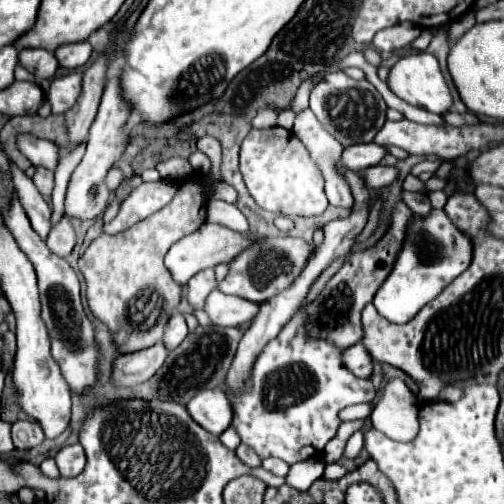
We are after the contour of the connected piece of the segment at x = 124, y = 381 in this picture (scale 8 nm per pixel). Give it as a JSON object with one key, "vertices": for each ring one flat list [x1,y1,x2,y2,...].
{"vertices":[[159,341,149,349,141,349,137,353,125,353,117,357,113,365,113,383,115,385,139,385,155,375,155,371,163,365,169,351]]}

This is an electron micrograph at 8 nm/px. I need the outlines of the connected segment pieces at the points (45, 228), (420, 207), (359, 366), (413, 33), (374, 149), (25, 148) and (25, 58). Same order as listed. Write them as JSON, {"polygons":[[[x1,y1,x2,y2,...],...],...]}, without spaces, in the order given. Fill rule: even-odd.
{"polygons":[[[9,159,9,169,11,169,15,191,21,199,21,207,25,209,35,233,41,239,47,239,47,235,51,231,51,221,49,221,51,219,51,209,49,209,47,201,41,197,41,193,33,185,33,181,21,169,15,169,11,159]],[[401,191,401,195,403,195,403,199,405,199,405,205,411,209,411,213,415,215,415,217,425,217,425,215,429,215,431,213,431,203,429,203,429,199,427,199,427,195,423,195,423,193,405,193,405,191]],[[361,343,345,349,343,363,357,377,371,377,373,373,373,357,369,357,369,351]],[[395,25,395,27,379,31,373,37,371,45,379,53,393,53,393,51,409,45,411,41,415,41,419,33,421,33,421,27,417,27,417,25]],[[361,143,347,147,343,151,341,163,351,171,361,171,373,165,379,165,379,161,387,155,387,147,379,147,377,143]],[[19,135,17,145,21,153,35,165,35,167,45,167,49,171,55,171,59,163,59,149,51,141,37,139,33,135]],[[21,49,19,65,33,73,37,79,51,79,59,67,55,55,45,49]]]}

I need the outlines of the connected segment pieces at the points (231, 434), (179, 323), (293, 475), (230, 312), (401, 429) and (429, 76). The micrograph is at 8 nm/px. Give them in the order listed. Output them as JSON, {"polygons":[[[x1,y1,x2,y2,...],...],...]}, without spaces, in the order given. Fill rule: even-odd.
{"polygons":[[[229,427,229,429,225,429,223,433,221,433,221,443,225,445,225,447,229,447,229,449,237,449,237,445,241,443,241,439,237,437,237,431,233,429,233,427]],[[173,313,167,323,165,335,163,335,163,343,167,345,167,349,175,349,185,337,187,337,185,317,183,317,183,313]],[[321,455,311,457,307,461,299,461,299,463,291,465,291,469,287,473,287,485,297,487,299,491,307,491,313,481,323,477,323,469,325,469,325,459]],[[213,291,207,297,205,311,213,319,215,325,221,327,237,327,247,321,253,321,255,315,259,313,259,305,253,301,245,301,241,297,225,295,221,291]],[[401,379,383,387,383,397,371,413,373,427,395,441,411,441,417,435,417,399]],[[413,53,413,55,405,55,401,57,389,71,389,77,387,77,387,85,389,89,401,97,403,101,407,101,409,105,415,105,415,107,423,107,431,113,439,113,443,115,445,111,449,111,451,103,453,103,453,97,449,93,449,87,441,75,441,69,437,65,437,59,431,55,431,53]]]}

